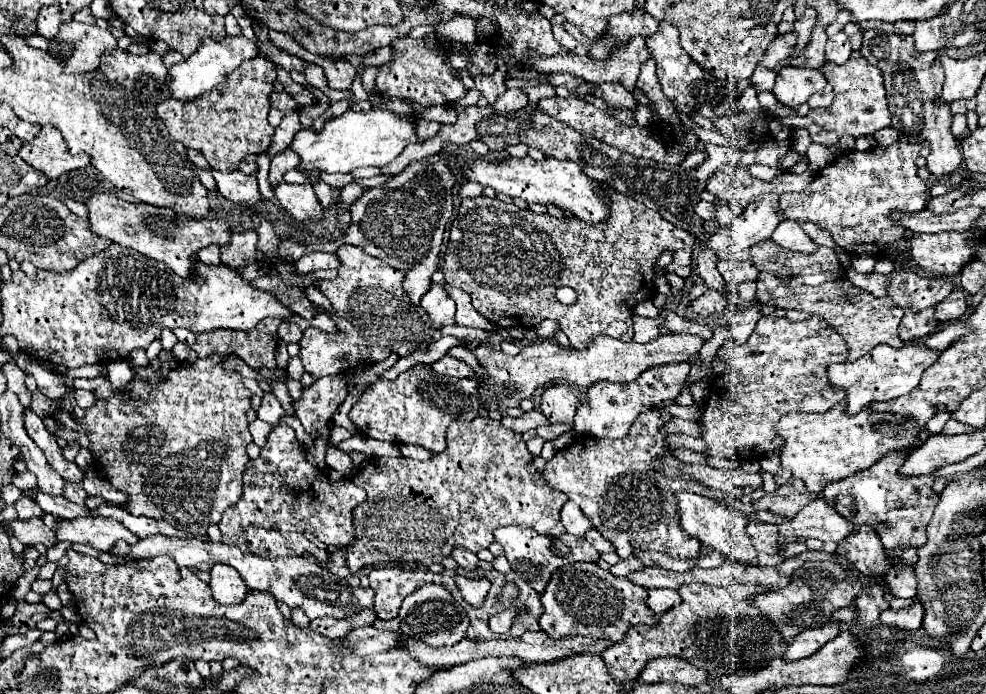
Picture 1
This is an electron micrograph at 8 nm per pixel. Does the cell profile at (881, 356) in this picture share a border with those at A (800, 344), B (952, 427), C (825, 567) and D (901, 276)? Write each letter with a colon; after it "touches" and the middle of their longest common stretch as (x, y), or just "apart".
A: touches (829, 381)
B: apart
C: apart
D: apart

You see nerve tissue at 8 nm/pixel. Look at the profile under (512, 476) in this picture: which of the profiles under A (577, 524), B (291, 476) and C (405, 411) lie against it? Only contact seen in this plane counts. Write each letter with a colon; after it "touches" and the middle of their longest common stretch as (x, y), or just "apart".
A: touches (560, 517)
B: touches (353, 509)
C: touches (448, 427)

